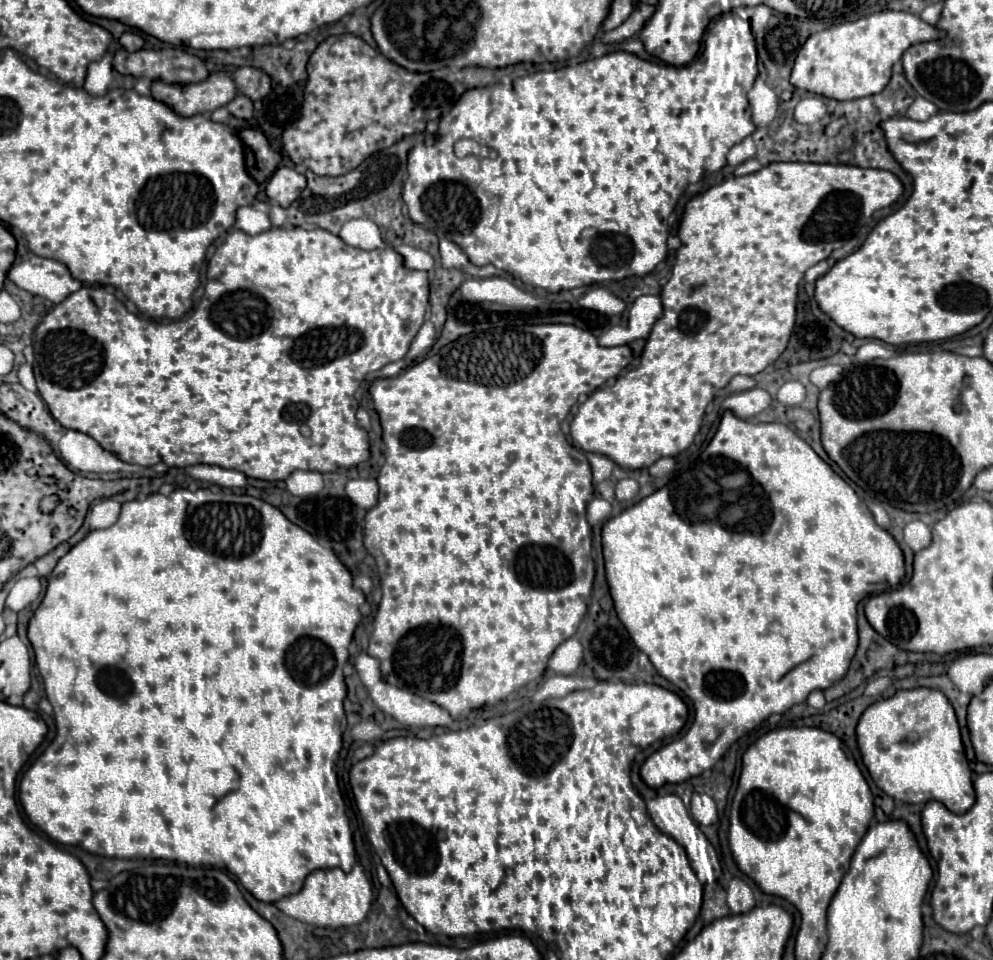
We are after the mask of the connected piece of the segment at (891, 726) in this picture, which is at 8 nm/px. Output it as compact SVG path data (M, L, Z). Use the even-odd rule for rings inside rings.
M934 688L898 690L890 698L874 702L872 706L866 708L866 712L862 714L858 722L856 734L858 734L858 746L862 752L862 762L866 768L870 768L872 780L876 782L878 788L882 788L894 800L902 800L908 804L938 800L954 814L964 814L976 802L972 772L964 756L958 720L944 692Z

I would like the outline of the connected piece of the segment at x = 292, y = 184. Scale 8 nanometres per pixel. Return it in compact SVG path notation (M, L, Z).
M282 166L268 180L266 194L268 194L268 198L272 202L276 202L276 204L286 208L302 194L304 188L306 188L306 176L296 172L290 166Z

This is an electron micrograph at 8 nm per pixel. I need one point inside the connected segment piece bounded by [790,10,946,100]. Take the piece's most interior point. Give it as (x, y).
(852, 60)

